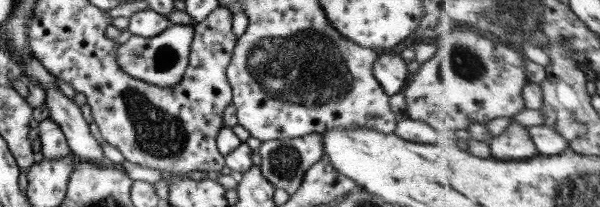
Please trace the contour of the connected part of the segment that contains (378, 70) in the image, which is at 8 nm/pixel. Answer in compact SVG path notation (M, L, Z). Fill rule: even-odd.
M382 54L371 65L371 72L387 96L401 92L412 67L407 67L399 55Z

